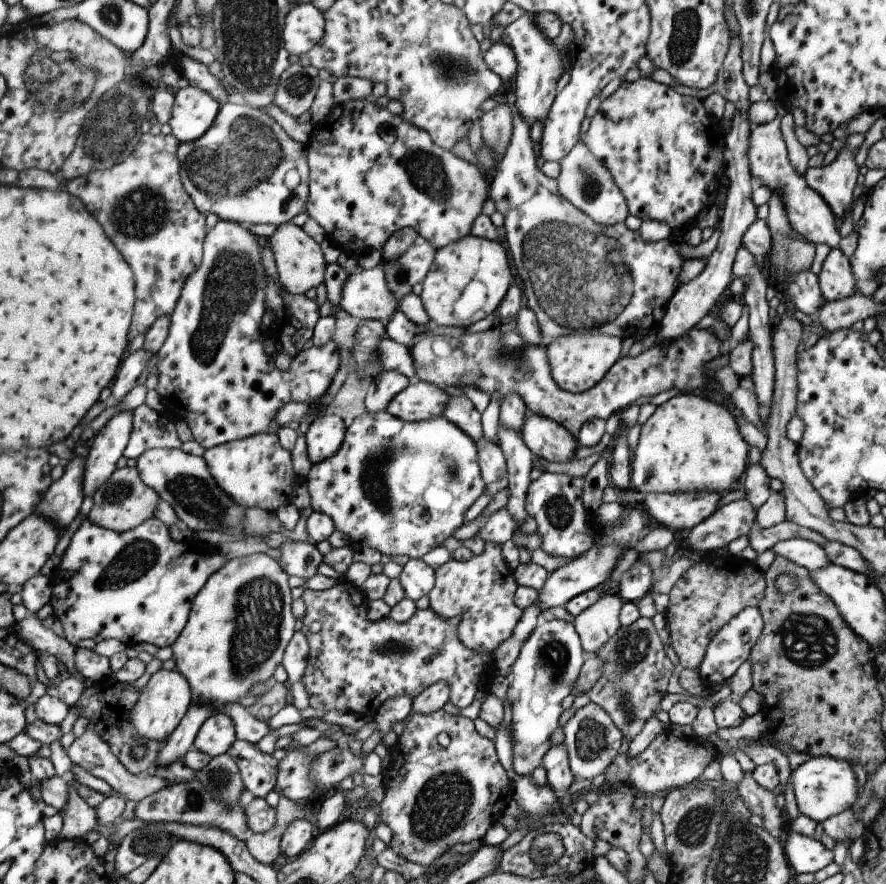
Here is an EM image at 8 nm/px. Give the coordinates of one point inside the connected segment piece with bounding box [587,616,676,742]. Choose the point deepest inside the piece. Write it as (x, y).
(635, 670)

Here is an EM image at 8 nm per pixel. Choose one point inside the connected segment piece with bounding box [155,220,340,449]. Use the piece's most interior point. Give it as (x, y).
(213, 372)

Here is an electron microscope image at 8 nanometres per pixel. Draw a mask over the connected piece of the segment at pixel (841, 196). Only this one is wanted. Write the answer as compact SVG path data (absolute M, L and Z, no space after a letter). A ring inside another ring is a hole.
M853 133L845 137L843 149L837 152L837 157L826 166L822 167L810 167L803 174L806 182L816 191L823 196L823 199L828 203L831 211L835 216L846 216L846 220L842 227L839 229L839 233L842 237L848 236L852 230L852 218L850 210L850 204L852 204L852 192L854 192L855 186L861 181L860 174L858 172L859 166L856 165L854 157L857 154L858 148L864 142L864 133Z

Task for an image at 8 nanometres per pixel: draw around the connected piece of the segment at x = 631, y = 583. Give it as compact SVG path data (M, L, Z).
M640 560L634 562L617 582L618 594L623 602L635 602L650 594L653 586L652 575L651 568L646 563Z

